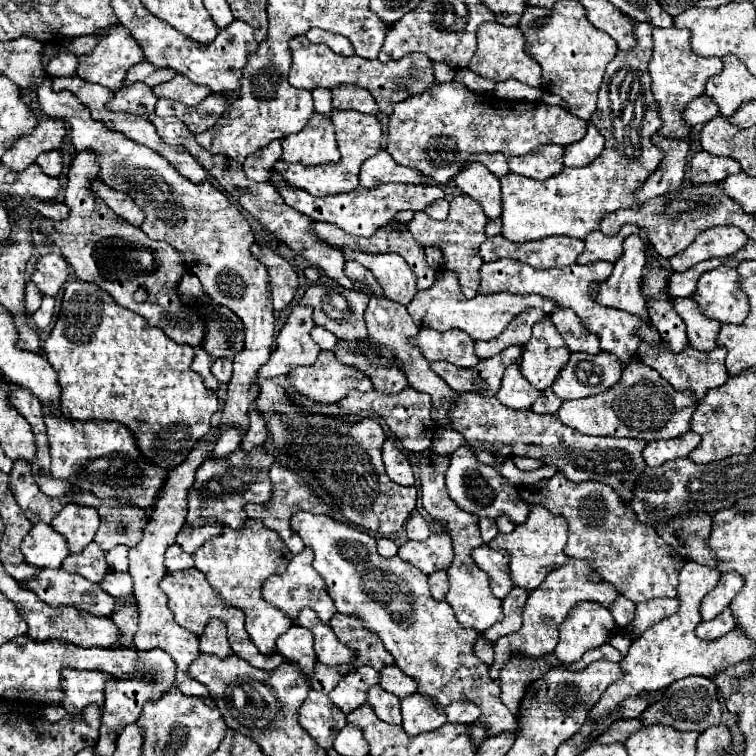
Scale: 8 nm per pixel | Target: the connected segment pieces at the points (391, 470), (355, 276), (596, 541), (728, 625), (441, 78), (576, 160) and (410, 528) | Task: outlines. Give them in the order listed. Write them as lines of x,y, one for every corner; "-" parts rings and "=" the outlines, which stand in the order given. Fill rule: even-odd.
390,438
384,442
382,458
384,458
386,474
390,476
390,480
394,480
402,486
414,484
414,474
412,474
410,462
406,460
406,456
400,452
400,448
396,448
396,444
=
346,260
346,264
344,264
344,272
346,272
346,276
348,278
352,278
352,280
360,280
360,282
364,282
364,284
368,284
378,296
384,296
384,292
382,292
382,288
378,286
378,282
374,280
374,276
372,276
372,272
368,272
364,266
360,266
358,262
352,262
352,260
=
562,472
550,480
534,486
520,486
520,496
526,502
546,506
552,514
568,520
568,542
564,552
572,558
590,560
596,572
612,582
632,602
646,602
650,598
676,596
678,572
684,558
668,546
652,526
640,524
634,512
624,506
620,496
602,482
572,482
=
726,608
722,614
718,614
714,620
710,620
710,622
700,622
698,626
696,626
696,636
700,638
700,640
718,640
718,638
722,638
724,634
728,634
730,630
734,630
734,626
736,626
736,620
734,620
734,616
730,614
730,610
=
434,62
434,64
432,64
432,72
434,72
436,82
450,82
450,80
454,80
454,76
456,76
456,70
450,68
450,66
444,64
444,62
=
588,124
588,134
580,142
574,142
572,146
566,148
564,164
566,166
586,166
600,154
602,148
604,148
604,136
596,130
596,126
=
412,514
412,518
408,520
406,524
406,534
410,540
422,540
422,538
428,538
430,536
430,528
428,528
428,522
422,514

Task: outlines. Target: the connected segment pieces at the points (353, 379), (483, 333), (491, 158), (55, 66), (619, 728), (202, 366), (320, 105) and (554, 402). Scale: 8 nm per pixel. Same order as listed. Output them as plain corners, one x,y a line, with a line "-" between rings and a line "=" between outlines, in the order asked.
322,350
314,366
300,366
290,372
290,384
296,392
316,402
340,402
348,390
372,390
372,380
352,366
344,366
336,354
=
442,270
436,276
434,284
428,290
420,290
406,308
418,328
434,328
440,332
460,328
476,340
490,340
490,338
496,338
508,326
508,322
524,310
524,306
540,308
546,314
552,314
556,310
554,302
548,302
546,298
536,296
536,294
516,296
516,294
508,294
508,292
496,292
496,294
478,294
476,298
468,300
468,298
464,298
464,294
460,290
456,272
=
474,154
470,158
470,162
474,162
474,160
482,162
496,178
502,178
510,172
508,170
508,158
504,154
=
58,52
58,58
54,56
50,60
48,76
52,76
52,78
56,78
56,76
72,76
72,74
76,74
76,66
78,66
78,58
74,54
=
626,718
626,720
618,720
608,732
604,732
600,736
602,744
612,744
612,742
626,742
628,736
640,732
644,728
644,724
640,722
640,718
=
196,350
196,358
194,358
194,362
192,362
192,370
196,370
196,372
204,378
204,384
206,384
208,388
218,390
218,382
216,382
216,378
214,378
212,372
210,372
212,362
214,362
214,358
212,358
210,354
206,354
204,350
=
316,88
316,90
312,90
312,96
314,96
316,112
330,114
330,110
332,110
332,92
324,90
324,88
=
548,388
548,390
544,390
542,396
534,402
532,410
534,410
536,414
556,414
556,410
560,408
560,404
562,404
562,400
556,398
556,394

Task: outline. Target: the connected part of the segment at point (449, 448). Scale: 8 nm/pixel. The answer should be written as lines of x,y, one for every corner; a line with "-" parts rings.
436,430
432,436
432,446
430,450
440,456
450,456
458,446
464,444
464,436
456,430

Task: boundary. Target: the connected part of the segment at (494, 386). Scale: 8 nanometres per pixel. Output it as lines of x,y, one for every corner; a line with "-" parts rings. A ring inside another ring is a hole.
510,346
500,354
480,360
474,368
458,368
450,362
432,362
430,368
456,392
478,392
482,396
496,396
504,370
522,358
520,346

